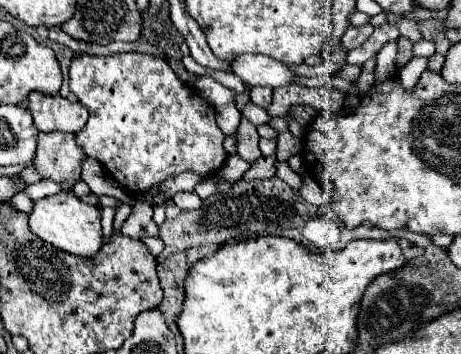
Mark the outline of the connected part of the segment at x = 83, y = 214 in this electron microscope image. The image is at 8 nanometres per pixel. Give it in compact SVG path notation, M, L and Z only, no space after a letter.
M61 192L49 198L41 198L35 202L33 212L29 214L31 230L41 240L71 252L79 258L95 256L103 246L103 230L101 230L101 210L97 206L81 202L73 192Z

